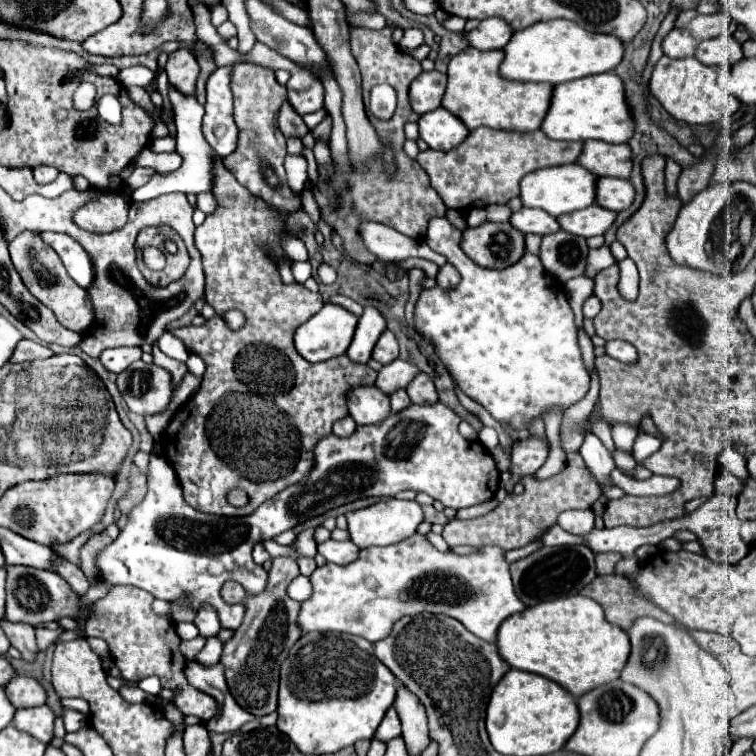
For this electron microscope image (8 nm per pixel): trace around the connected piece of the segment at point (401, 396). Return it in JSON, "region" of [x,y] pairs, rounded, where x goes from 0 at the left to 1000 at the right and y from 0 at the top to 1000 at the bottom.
{"region":[[[528,515],[528,517],[522,517],[522,520],[517,522],[517,544],[520,544],[520,546],[525,546],[525,544],[541,538],[541,536],[544,536],[544,528],[541,528],[541,522],[536,520],[536,515]]]}

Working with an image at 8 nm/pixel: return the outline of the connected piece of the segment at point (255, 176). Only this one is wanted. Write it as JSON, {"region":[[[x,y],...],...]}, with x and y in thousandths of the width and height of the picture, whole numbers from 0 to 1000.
{"region":[[[316,83],[308,89],[306,120],[308,155],[316,171],[316,187],[313,197],[306,205],[300,205],[295,216],[308,229],[308,234],[337,261],[345,261],[351,269],[382,284],[398,274],[398,266],[396,258],[388,258],[380,247],[377,221],[372,210],[372,205],[377,205],[377,181],[369,179],[366,152],[372,147],[372,136],[380,131],[380,118],[366,110],[361,94],[332,83]]]}

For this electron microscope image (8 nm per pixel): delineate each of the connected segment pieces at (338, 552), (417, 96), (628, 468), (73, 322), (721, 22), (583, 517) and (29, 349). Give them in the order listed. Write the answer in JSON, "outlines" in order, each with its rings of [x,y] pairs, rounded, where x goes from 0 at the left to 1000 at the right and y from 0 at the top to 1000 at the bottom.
{"outlines":[[[[430,716],[419,721],[419,731],[427,734],[435,745],[446,745],[446,747],[456,747],[464,745],[467,739],[472,739],[475,734],[475,724],[467,716]]],[[[560,94],[541,115],[541,136],[552,152],[567,149],[583,139],[589,123],[591,99],[581,94]]],[[[813,597],[813,599],[811,599],[811,607],[813,607],[813,615],[816,615],[816,620],[819,620],[821,626],[827,626],[829,631],[835,631],[835,628],[837,628],[837,623],[840,623],[843,612],[840,612],[840,607],[835,604],[835,599]]],[[[30,306],[25,308],[15,321],[12,321],[12,335],[15,335],[15,345],[20,351],[20,356],[25,358],[33,380],[41,385],[41,390],[46,396],[52,396],[57,403],[62,403],[75,425],[94,435],[94,438],[104,438],[110,440],[112,435],[118,435],[118,430],[123,427],[123,409],[118,401],[118,393],[112,388],[110,380],[104,380],[86,358],[83,348],[78,340],[73,340],[73,332],[67,327],[62,327],[49,308],[44,306]]],[[[951,15],[946,20],[922,20],[919,25],[914,25],[911,30],[911,41],[919,52],[930,54],[930,52],[940,52],[940,49],[948,49],[959,41],[970,44],[975,38],[972,28],[959,20],[959,15]]],[[[758,673],[758,676],[745,676],[737,687],[737,692],[758,705],[758,708],[776,708],[779,702],[784,702],[787,697],[787,681],[784,676],[766,676],[766,673]]],[[[28,448],[28,454],[22,454],[20,464],[17,464],[17,475],[12,475],[15,480],[25,480],[25,478],[46,478],[46,475],[62,475],[65,470],[70,470],[70,464],[62,456],[38,451],[38,448]]]]}

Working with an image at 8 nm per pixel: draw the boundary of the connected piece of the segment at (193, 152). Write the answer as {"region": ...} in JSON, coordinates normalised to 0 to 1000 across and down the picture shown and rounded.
{"region":[[[224,118],[224,131],[229,136],[229,147],[231,147],[231,163],[234,163],[234,202],[239,205],[242,216],[237,224],[221,229],[218,234],[200,234],[200,239],[184,250],[176,253],[173,263],[176,266],[197,266],[205,263],[216,255],[266,255],[266,253],[279,253],[279,224],[282,224],[282,208],[284,200],[276,194],[276,189],[271,187],[269,176],[266,176],[266,157],[269,157],[269,142],[261,136],[258,128],[247,128],[239,126],[231,118]]]}

